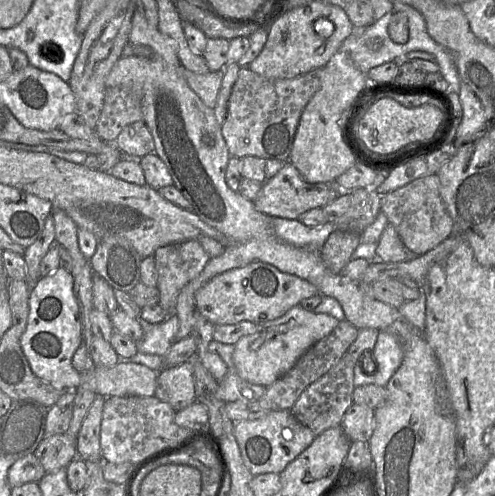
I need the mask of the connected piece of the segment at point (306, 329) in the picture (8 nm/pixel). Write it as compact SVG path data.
M296 305L283 316L261 324L255 333L235 344L232 360L237 374L251 384L268 387L287 374L305 352L327 337L338 324L339 321L328 314L307 311Z

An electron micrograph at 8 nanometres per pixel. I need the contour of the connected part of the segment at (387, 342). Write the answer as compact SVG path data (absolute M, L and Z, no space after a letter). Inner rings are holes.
M380 331L372 351L365 352L354 367L355 387L376 385L386 387L403 360L403 349L390 332Z

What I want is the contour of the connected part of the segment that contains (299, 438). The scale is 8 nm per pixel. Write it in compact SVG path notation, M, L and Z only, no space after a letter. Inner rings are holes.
M289 410L271 411L255 420L234 422L234 435L243 463L254 476L265 473L280 474L316 438L314 432L301 424Z

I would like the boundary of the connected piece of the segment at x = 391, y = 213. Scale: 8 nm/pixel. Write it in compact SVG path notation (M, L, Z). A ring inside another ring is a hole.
M437 174L417 178L405 186L382 195L381 211L393 225L403 245L420 256L434 249L454 234L454 222L447 212L439 191Z

